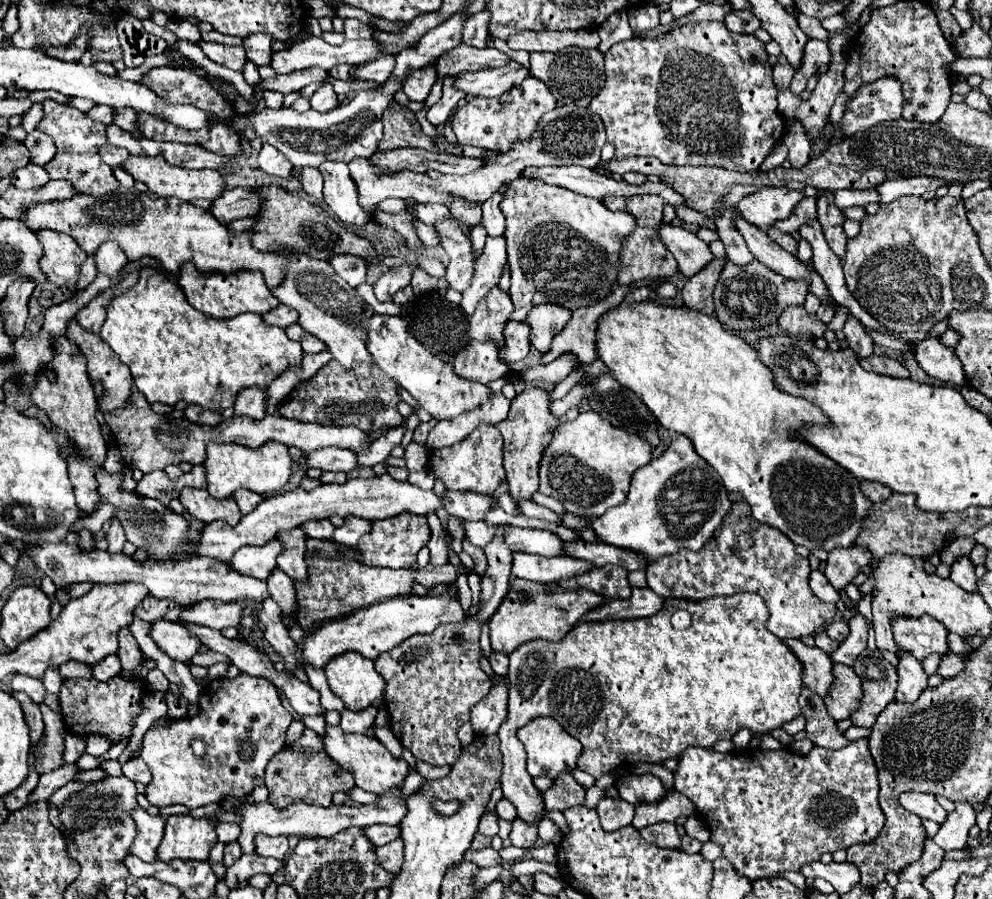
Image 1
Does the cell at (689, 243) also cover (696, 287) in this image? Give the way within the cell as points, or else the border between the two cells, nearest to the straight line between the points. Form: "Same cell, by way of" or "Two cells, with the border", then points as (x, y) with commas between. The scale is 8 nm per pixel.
Two cells, with the border (689, 278), (696, 275), (698, 271), (701, 271), (706, 265), (708, 265), (708, 263), (710, 263), (710, 261), (713, 261), (715, 258)

